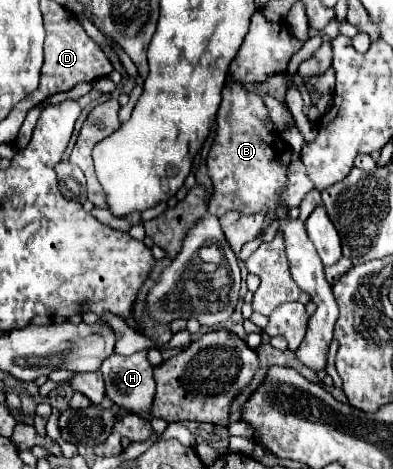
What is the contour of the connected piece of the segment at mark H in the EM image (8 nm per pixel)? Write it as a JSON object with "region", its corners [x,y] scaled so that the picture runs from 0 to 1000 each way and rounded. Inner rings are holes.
{"region":[[[354,746],[344,755],[328,759],[308,759],[298,751],[288,751],[262,776],[257,776],[257,797],[267,806],[267,823],[272,823],[272,844],[313,870],[328,870],[338,883],[369,887],[374,896],[384,896],[384,908],[394,921],[420,921],[425,900],[410,891],[384,891],[379,887],[379,861],[389,857],[389,836],[394,836],[394,810],[389,810],[389,780],[374,768],[374,746]]]}

